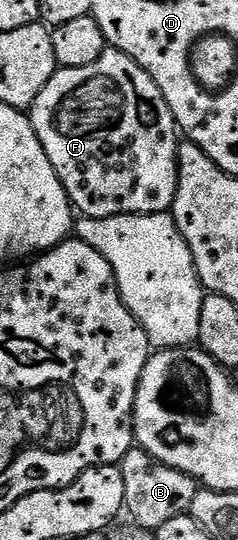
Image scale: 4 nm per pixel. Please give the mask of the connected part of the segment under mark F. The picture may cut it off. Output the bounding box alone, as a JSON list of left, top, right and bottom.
[31,50,179,220]

